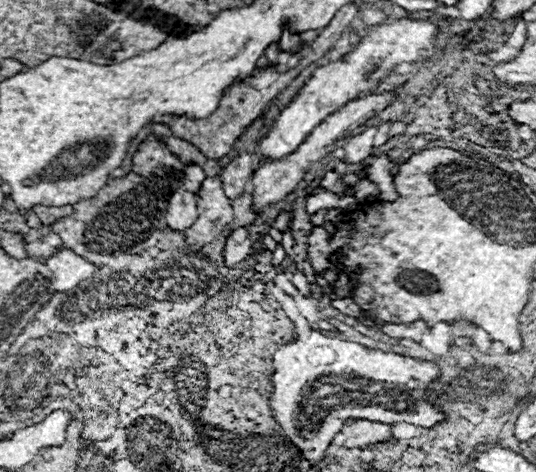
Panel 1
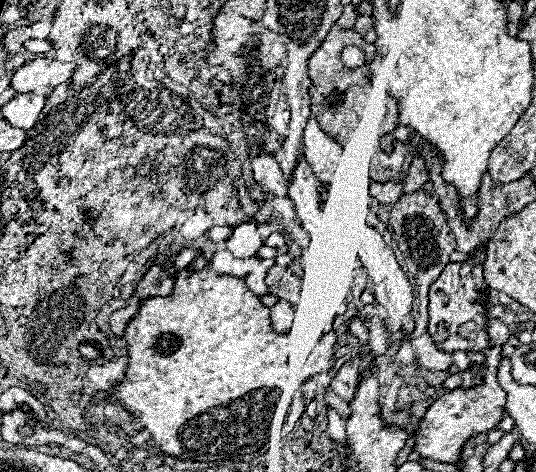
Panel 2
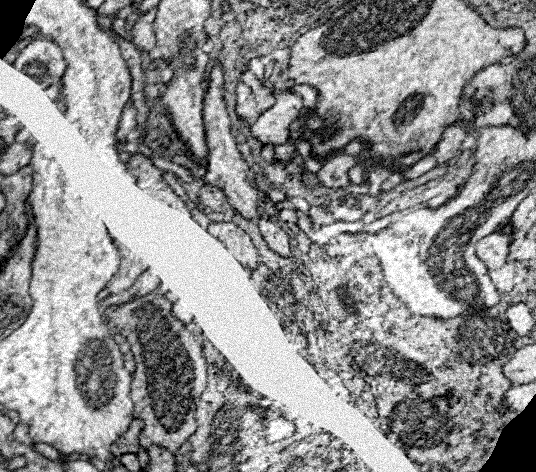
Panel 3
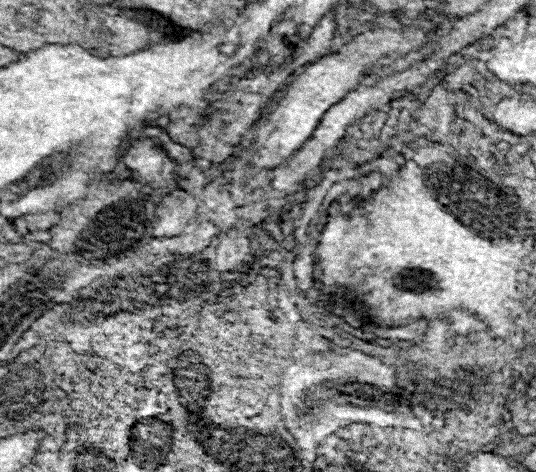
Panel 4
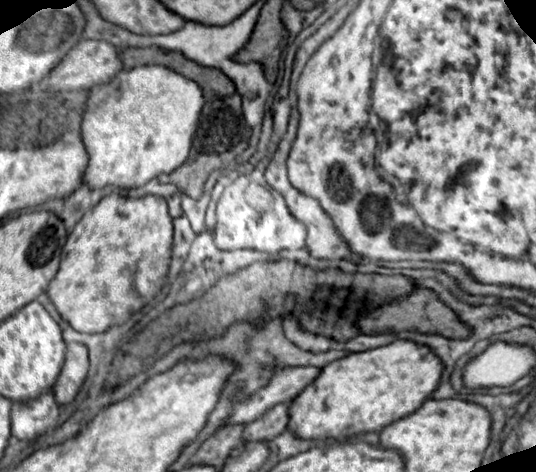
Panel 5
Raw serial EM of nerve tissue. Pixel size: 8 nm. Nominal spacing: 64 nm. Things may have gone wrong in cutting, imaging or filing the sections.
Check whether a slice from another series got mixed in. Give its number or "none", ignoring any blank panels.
5

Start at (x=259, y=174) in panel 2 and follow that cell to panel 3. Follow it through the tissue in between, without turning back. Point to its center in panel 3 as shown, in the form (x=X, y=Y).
(x=277, y=237)

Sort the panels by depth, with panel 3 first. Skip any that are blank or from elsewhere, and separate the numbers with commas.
3, 1, 4, 2

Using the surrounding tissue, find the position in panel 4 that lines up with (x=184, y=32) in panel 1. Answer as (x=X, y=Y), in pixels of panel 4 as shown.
(x=176, y=35)

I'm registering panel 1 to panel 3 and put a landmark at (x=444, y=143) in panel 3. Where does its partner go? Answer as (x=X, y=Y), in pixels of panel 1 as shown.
(x=408, y=329)

